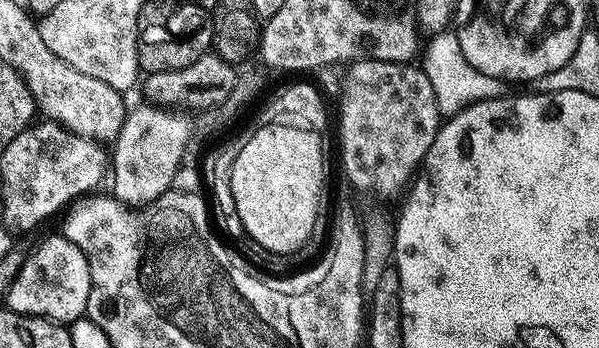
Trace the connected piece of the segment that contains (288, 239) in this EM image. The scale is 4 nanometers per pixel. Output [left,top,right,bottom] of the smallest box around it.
[230,126,323,254]

